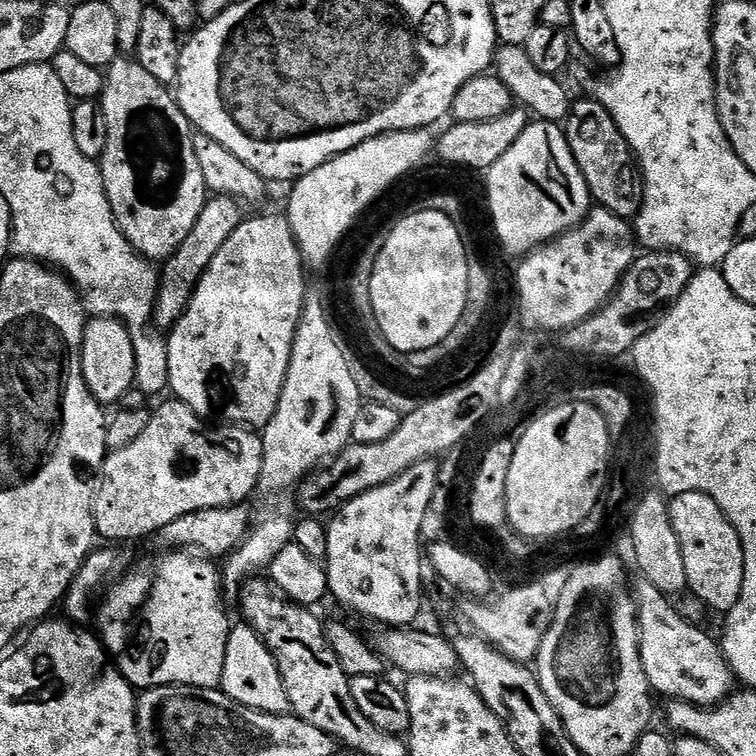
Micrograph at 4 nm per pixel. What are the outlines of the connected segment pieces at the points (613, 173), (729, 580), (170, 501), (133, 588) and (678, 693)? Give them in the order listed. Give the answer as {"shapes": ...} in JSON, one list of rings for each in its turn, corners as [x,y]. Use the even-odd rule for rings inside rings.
{"shapes":[[[[594,98],[577,99],[568,112],[566,121],[568,145],[574,154],[574,162],[578,162],[578,170],[582,170],[582,178],[586,178],[588,193],[599,207],[610,210],[625,218],[635,217],[644,201],[644,185],[642,177],[634,163],[632,147],[622,138],[614,118]]],[[[687,492],[671,497],[668,504],[668,513],[674,526],[674,534],[678,534],[678,542],[682,546],[682,562],[686,566],[686,578],[688,588],[708,608],[713,608],[719,614],[726,614],[738,602],[742,594],[742,582],[744,581],[744,547],[738,538],[738,530],[722,514],[722,510],[710,498],[701,492]]],[[[168,398],[168,401],[165,402],[164,405],[161,406],[160,409],[155,409],[152,412],[152,417],[150,418],[150,426],[146,426],[146,430],[142,430],[142,434],[138,434],[138,438],[134,438],[134,442],[130,442],[130,446],[122,446],[121,448],[114,448],[109,451],[108,455],[104,458],[104,467],[102,469],[102,479],[98,484],[98,491],[95,493],[94,499],[92,501],[92,509],[94,510],[94,526],[96,527],[96,535],[99,537],[101,541],[103,540],[140,540],[143,536],[153,536],[155,537],[158,533],[161,532],[166,526],[170,526],[170,522],[174,522],[178,518],[182,518],[182,514],[194,514],[194,510],[206,510],[207,508],[225,508],[226,506],[230,506],[231,504],[244,504],[247,501],[247,496],[251,494],[252,491],[256,492],[258,485],[260,483],[260,474],[263,470],[263,446],[261,444],[261,437],[257,435],[255,431],[248,430],[243,434],[244,437],[240,437],[236,430],[228,430],[232,432],[228,432],[223,436],[220,432],[211,432],[210,429],[207,428],[205,421],[201,419],[201,417],[196,416],[194,414],[194,410],[190,410],[190,406],[186,406],[182,401],[175,398]]],[[[188,550],[164,551],[168,552],[138,565],[132,580],[117,579],[103,593],[104,601],[96,616],[100,623],[98,635],[133,689],[171,684],[220,688],[230,631],[220,598],[221,573],[203,555]]],[[[641,579],[639,583],[634,588],[636,621],[640,624],[640,657],[649,688],[653,693],[685,700],[701,709],[724,703],[733,695],[734,677],[719,643],[690,621],[683,620],[668,601],[671,599],[650,581]]]]}

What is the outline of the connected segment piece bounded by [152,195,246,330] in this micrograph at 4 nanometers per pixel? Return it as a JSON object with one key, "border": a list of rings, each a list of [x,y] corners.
{"border":[[[213,195],[206,202],[202,214],[198,214],[194,230],[186,234],[186,242],[178,246],[178,250],[169,260],[163,261],[160,285],[156,291],[156,301],[152,311],[152,324],[157,329],[170,330],[182,318],[182,314],[190,306],[202,274],[206,274],[210,262],[214,262],[214,254],[222,250],[230,234],[234,234],[234,230],[238,230],[240,223],[245,220],[246,212],[240,208],[243,208],[241,201],[233,200],[230,196]]]}

